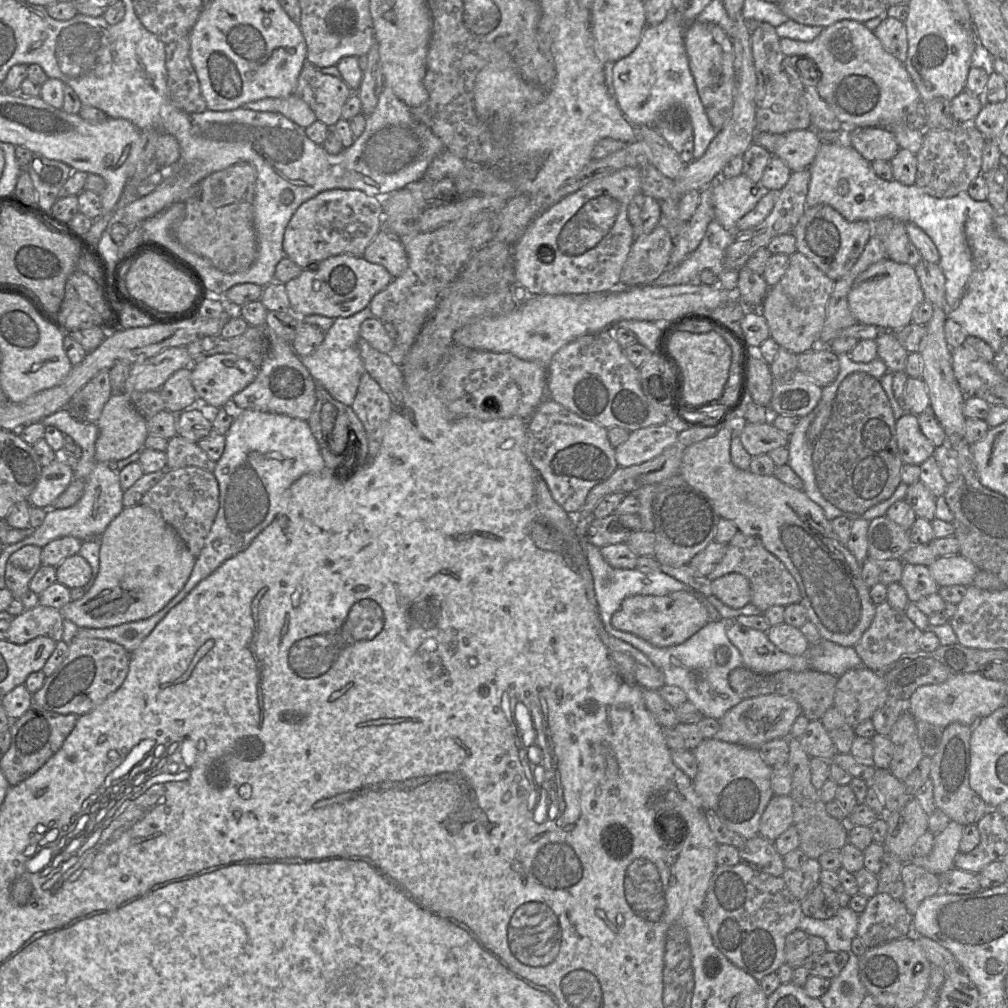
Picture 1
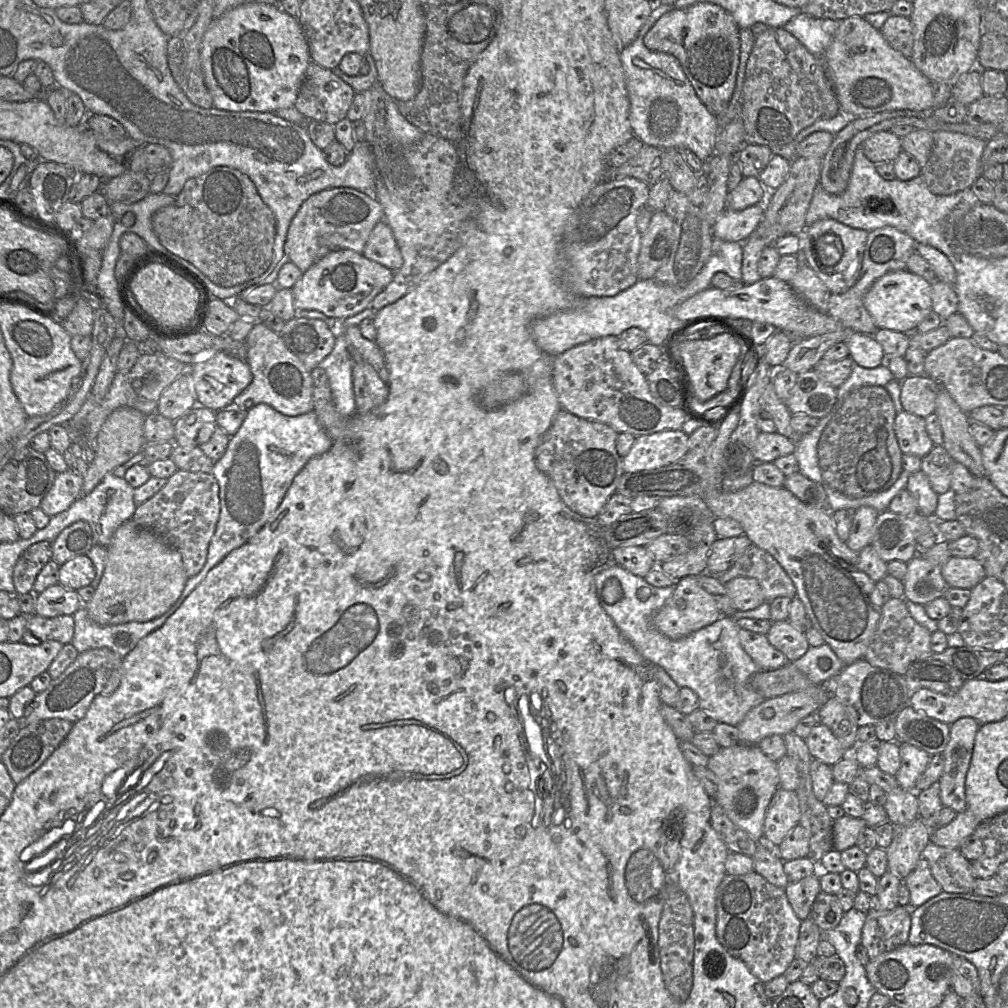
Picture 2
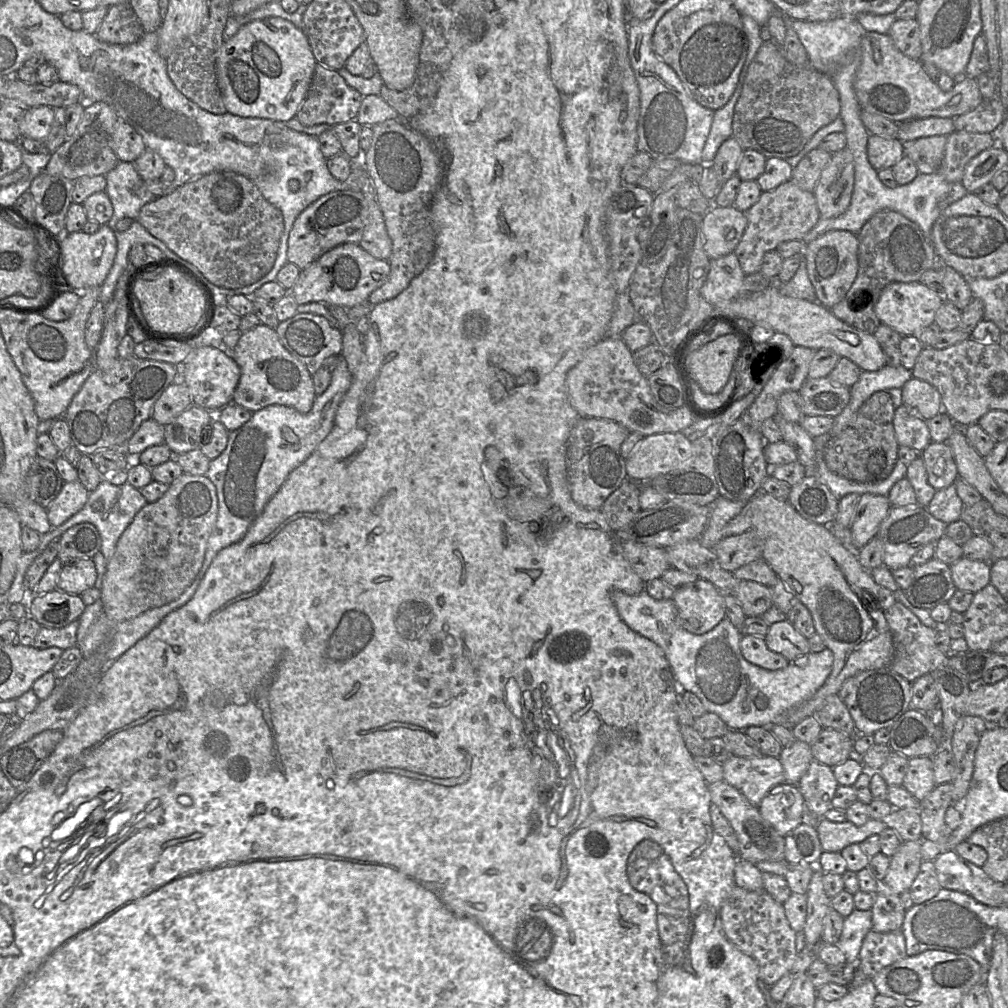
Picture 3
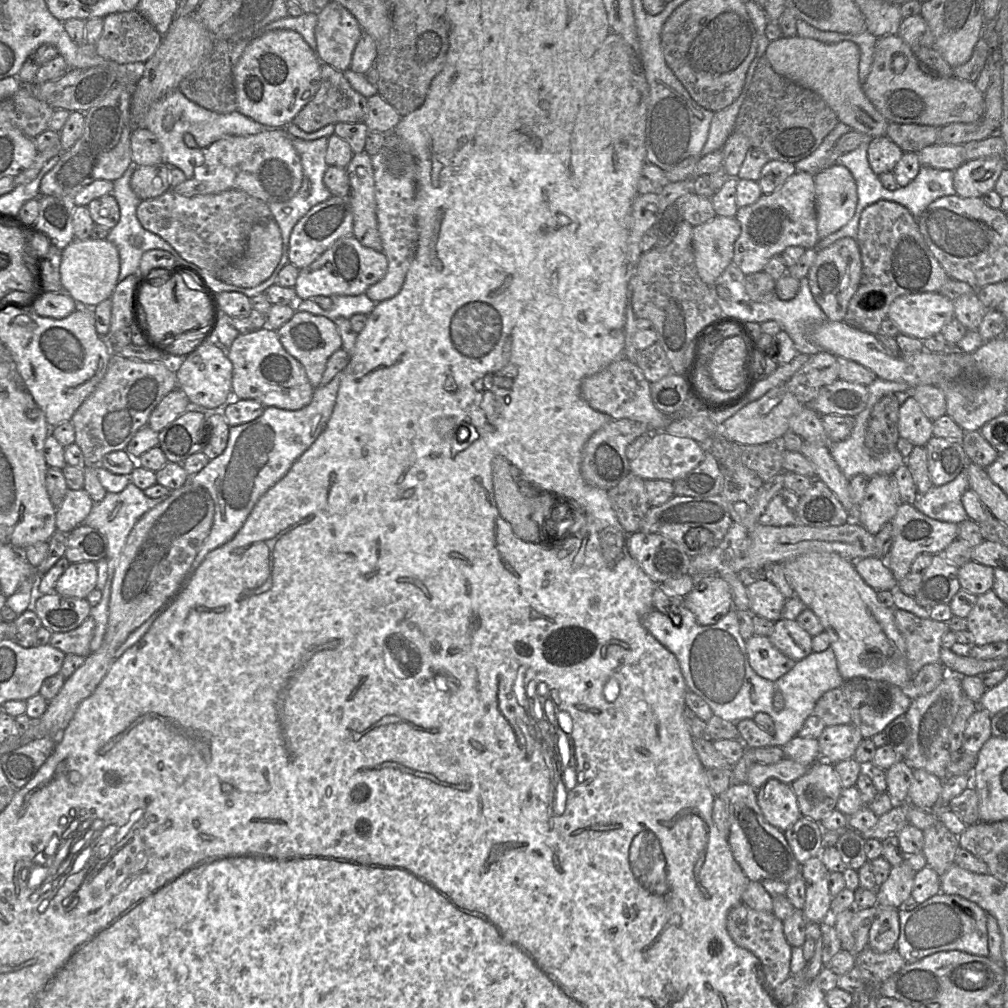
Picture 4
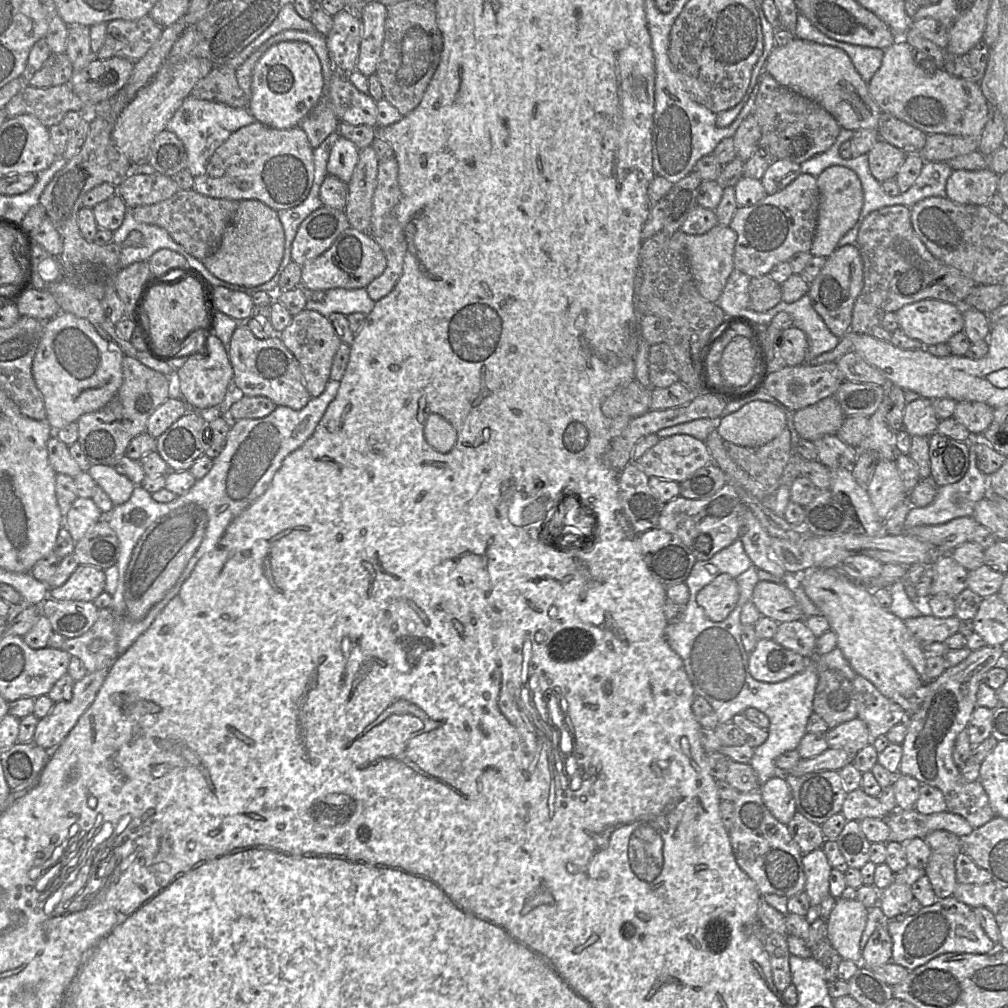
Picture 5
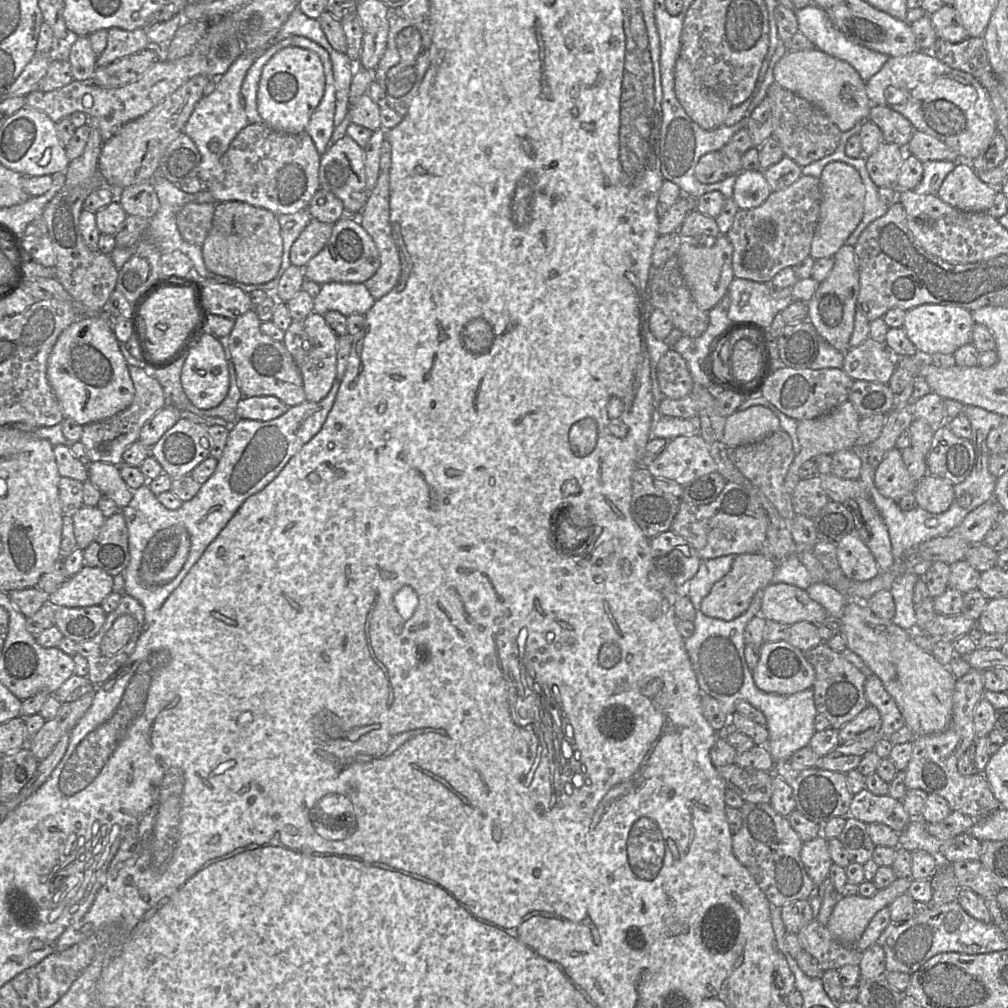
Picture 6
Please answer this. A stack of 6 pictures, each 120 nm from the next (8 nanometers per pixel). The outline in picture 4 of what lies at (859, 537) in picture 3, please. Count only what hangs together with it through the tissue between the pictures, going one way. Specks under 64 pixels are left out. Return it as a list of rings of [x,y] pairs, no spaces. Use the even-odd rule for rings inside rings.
[[[875,475],[868,480],[857,509],[857,522],[876,535],[895,516],[900,502],[893,475]]]

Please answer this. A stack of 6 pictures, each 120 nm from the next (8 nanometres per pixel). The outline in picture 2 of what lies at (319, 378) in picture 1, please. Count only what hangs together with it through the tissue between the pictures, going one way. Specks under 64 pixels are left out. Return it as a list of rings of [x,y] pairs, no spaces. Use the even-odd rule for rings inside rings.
[[[369,307],[358,314],[339,321],[338,327],[335,329],[334,348],[318,365],[326,371],[335,407],[345,417],[351,417],[356,413],[356,404],[352,379],[354,361],[347,350],[343,329],[349,326],[359,326],[363,319],[372,317],[374,312]]]

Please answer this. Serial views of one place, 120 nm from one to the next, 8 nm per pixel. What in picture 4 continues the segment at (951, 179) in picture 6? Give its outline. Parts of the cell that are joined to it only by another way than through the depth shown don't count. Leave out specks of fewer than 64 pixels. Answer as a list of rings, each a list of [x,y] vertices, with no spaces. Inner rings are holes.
[[[986,157],[966,161],[955,170],[953,184],[956,195],[983,197],[995,189],[996,182],[1006,167],[1004,157]]]

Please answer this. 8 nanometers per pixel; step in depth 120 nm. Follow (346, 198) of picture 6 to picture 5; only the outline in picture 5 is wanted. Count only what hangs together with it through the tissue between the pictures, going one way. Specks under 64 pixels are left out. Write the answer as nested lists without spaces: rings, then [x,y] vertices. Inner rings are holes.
[[[340,136],[330,152],[327,163],[328,175],[333,175],[348,184],[359,159],[359,149],[349,139]]]

